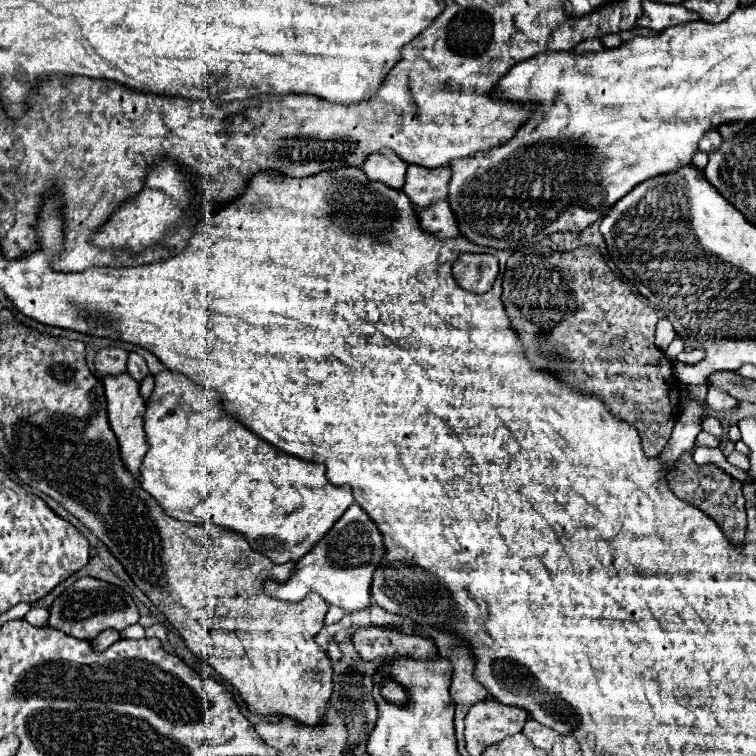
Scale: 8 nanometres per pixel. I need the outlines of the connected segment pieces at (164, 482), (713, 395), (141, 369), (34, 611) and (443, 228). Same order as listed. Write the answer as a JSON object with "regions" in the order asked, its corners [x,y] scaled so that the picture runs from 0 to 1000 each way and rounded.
{"regions":[[[[216,489],[216,492],[210,492],[205,497],[205,513],[202,513],[200,526],[194,529],[194,545],[189,550],[189,556],[192,556],[189,569],[192,569],[192,582],[194,582],[197,595],[194,595],[194,601],[189,606],[189,614],[187,614],[187,643],[189,643],[189,648],[194,648],[216,669],[216,675],[224,683],[229,683],[234,688],[245,688],[245,690],[279,690],[279,693],[290,693],[290,696],[298,696],[298,698],[308,698],[311,704],[316,704],[316,706],[321,706],[327,712],[327,717],[332,720],[332,725],[337,725],[340,730],[351,733],[358,743],[364,743],[364,746],[377,746],[377,743],[385,743],[385,741],[390,743],[403,730],[409,730],[414,725],[417,714],[427,712],[433,706],[433,701],[467,667],[464,643],[443,643],[443,640],[438,640],[433,635],[431,622],[427,614],[398,608],[398,606],[390,606],[385,601],[374,601],[364,590],[353,587],[351,582],[345,582],[343,577],[337,577],[332,569],[327,569],[321,561],[316,561],[311,553],[300,550],[292,542],[292,534],[290,532],[292,532],[292,526],[290,526],[290,521],[282,513],[269,513],[269,511],[247,503],[242,495],[231,495],[231,492]]],[[[938,513],[935,519],[935,526],[933,526],[933,534],[938,542],[946,542],[946,545],[959,545],[959,542],[967,542],[975,529],[970,529],[964,521],[948,516],[948,513]]],[[[173,466],[173,468],[171,468],[171,476],[168,476],[168,492],[173,495],[176,503],[181,503],[181,505],[187,508],[187,505],[192,503],[192,497],[197,495],[197,489],[194,489],[194,479],[192,479],[184,468]]],[[[41,804],[33,815],[33,820],[44,828],[62,828],[65,820],[65,807],[62,804]]],[[[583,265],[581,270],[573,270],[567,275],[549,275],[557,299],[570,307],[578,315],[610,315],[607,310],[607,296],[602,296],[602,286],[597,286],[597,272]]]]}

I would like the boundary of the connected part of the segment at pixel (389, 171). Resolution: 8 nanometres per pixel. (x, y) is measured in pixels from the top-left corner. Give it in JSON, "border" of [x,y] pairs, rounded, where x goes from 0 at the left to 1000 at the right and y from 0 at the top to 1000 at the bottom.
{"border":[[[517,198],[496,201],[480,217],[480,228],[485,230],[488,238],[501,238],[522,251],[533,249],[536,225],[538,225],[538,214],[528,212],[528,206],[522,206],[522,201]]]}

